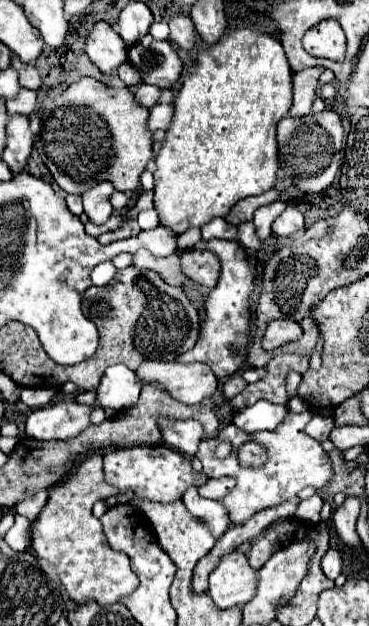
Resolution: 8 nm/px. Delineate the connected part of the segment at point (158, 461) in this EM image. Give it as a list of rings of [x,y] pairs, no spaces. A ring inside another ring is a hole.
[[[163,444],[159,446],[135,446],[135,448],[119,448],[103,458],[103,470],[107,476],[107,482],[115,488],[133,490],[131,504],[139,506],[139,500],[151,500],[151,502],[175,502],[181,500],[185,490],[191,486],[201,486],[209,478],[203,472],[193,470],[191,460],[183,456],[181,452],[175,452],[173,448],[167,448]]]

